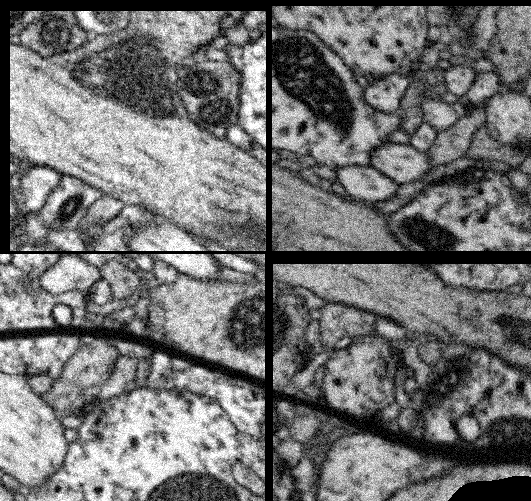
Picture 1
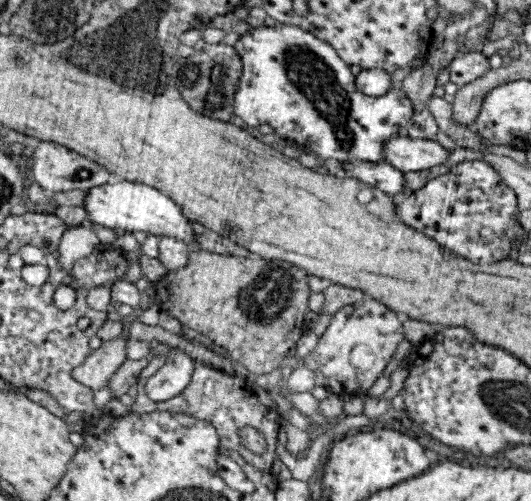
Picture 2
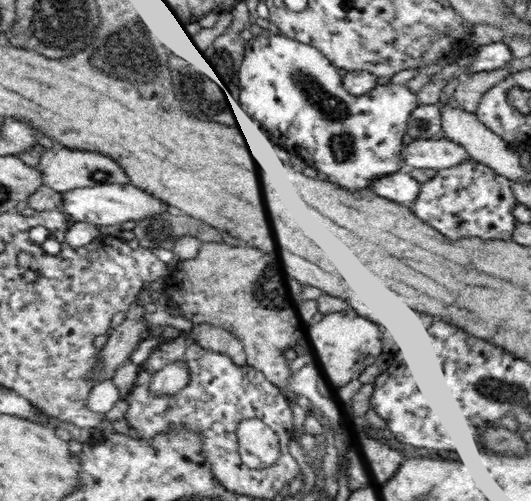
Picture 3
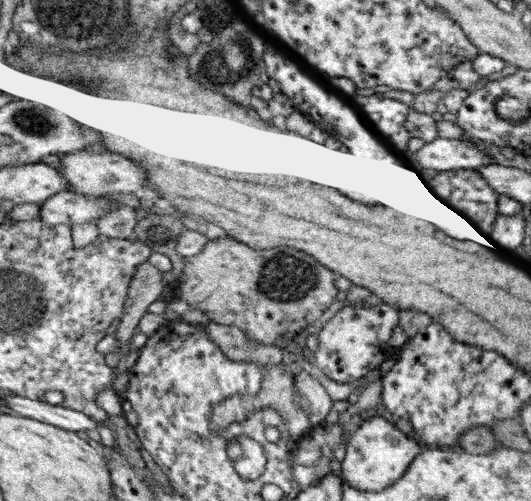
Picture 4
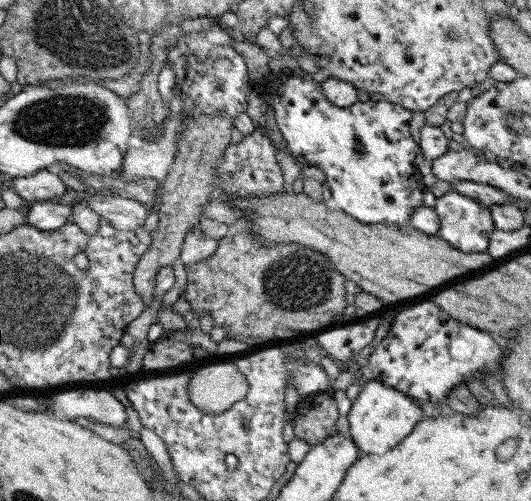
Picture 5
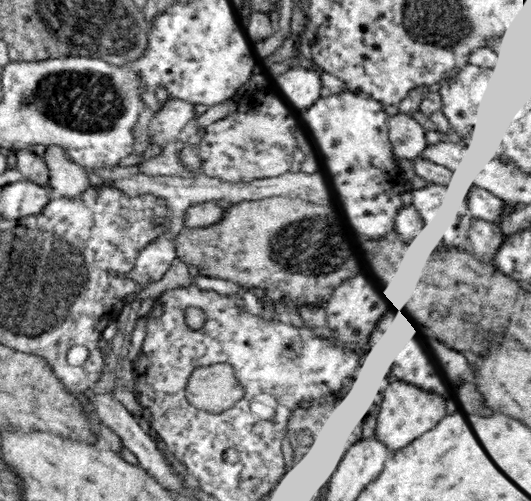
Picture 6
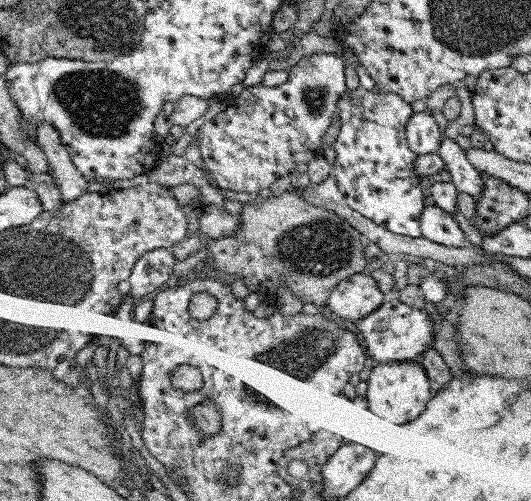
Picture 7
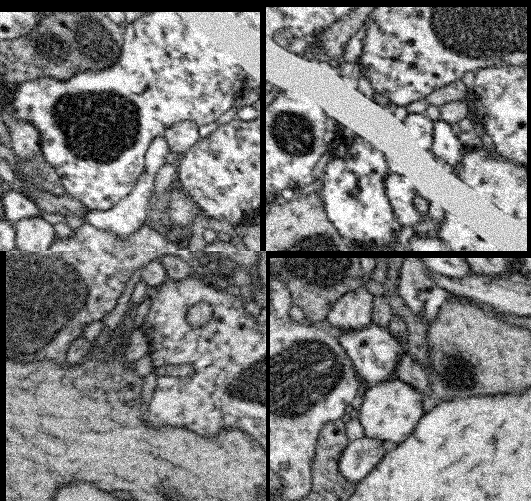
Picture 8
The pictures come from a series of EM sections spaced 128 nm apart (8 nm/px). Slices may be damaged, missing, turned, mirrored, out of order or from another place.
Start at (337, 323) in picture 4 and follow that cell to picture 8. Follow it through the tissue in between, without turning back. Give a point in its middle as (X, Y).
(354, 311)

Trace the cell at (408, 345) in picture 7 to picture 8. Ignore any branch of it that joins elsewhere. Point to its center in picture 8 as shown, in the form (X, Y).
(375, 350)

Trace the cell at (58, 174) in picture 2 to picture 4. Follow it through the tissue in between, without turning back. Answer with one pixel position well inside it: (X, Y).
(94, 175)

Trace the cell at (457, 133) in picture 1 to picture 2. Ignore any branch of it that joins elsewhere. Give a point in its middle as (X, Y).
(468, 102)

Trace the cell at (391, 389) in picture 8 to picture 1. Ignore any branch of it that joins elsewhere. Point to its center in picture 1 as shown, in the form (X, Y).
(359, 471)

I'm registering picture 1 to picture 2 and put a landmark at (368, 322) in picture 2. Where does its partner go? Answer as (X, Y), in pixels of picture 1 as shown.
(373, 344)

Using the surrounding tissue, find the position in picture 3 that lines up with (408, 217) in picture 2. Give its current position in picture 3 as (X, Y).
(406, 216)

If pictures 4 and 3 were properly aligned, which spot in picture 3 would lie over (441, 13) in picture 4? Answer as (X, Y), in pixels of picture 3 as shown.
(455, 1)

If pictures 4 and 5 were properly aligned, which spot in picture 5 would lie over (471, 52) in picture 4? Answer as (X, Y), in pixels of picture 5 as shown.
(477, 56)

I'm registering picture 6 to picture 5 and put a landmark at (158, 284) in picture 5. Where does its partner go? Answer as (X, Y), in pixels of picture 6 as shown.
(155, 257)

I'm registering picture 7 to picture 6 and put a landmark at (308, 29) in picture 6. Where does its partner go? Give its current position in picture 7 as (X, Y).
(335, 13)

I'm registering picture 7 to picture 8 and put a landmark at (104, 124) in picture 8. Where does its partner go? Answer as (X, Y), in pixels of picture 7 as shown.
(118, 96)

